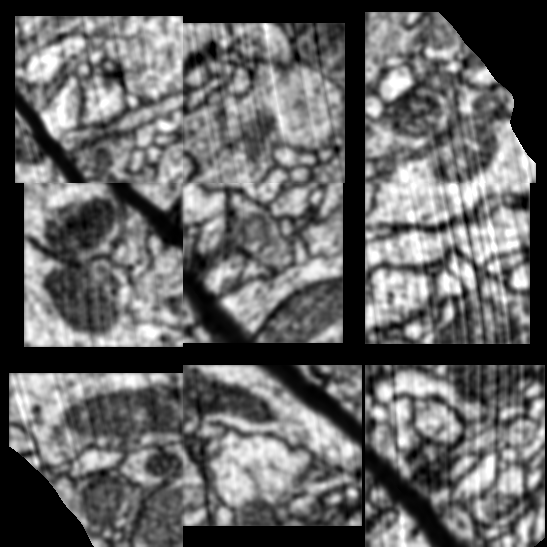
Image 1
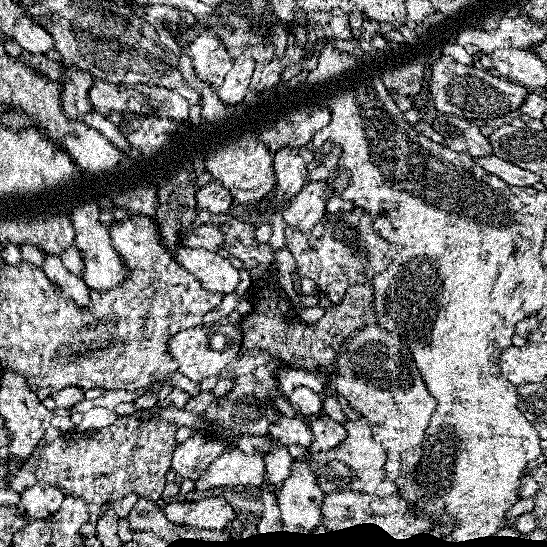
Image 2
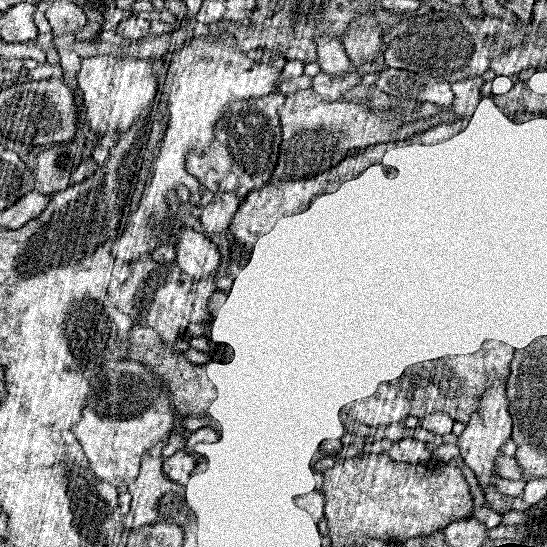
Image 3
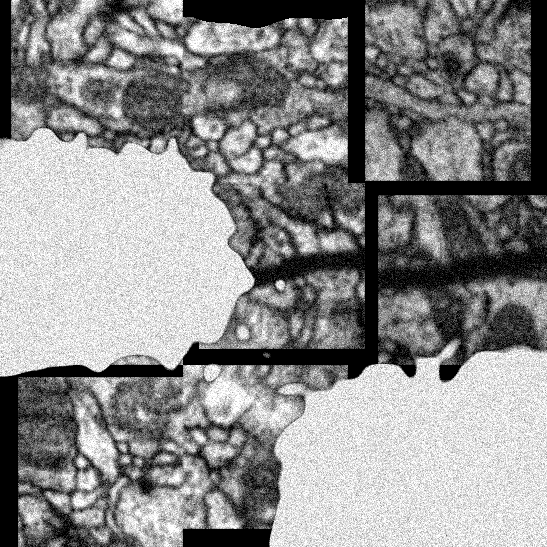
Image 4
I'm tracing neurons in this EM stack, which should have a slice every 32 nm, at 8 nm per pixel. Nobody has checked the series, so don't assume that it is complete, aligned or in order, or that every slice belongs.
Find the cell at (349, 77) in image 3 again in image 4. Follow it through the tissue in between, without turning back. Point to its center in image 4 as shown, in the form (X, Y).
(248, 164)

